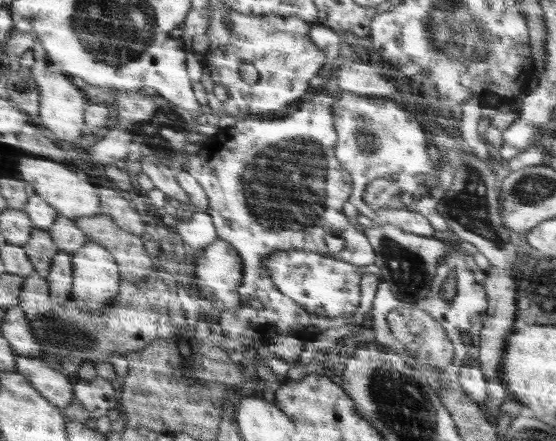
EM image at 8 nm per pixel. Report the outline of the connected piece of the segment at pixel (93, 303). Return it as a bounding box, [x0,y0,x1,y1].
[71,241,121,318]

